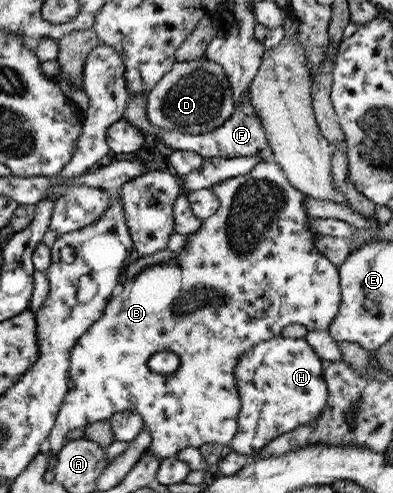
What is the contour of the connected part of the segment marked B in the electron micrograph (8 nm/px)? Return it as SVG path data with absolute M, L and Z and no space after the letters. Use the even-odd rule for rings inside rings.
M270 161L257 162L250 172L242 176L235 176L224 179L218 183L210 185L210 189L218 199L218 208L207 219L200 222L200 227L192 234L186 234L186 248L175 253L172 260L160 262L153 267L146 267L132 279L126 280L112 294L106 302L106 306L100 318L88 326L86 332L76 339L76 343L70 350L68 367L68 376L73 386L66 391L62 399L62 404L56 413L56 418L45 443L45 447L53 456L61 448L64 436L69 430L78 427L84 427L98 420L107 420L114 413L128 411L140 416L144 425L148 427L148 434L151 441L148 449L148 455L151 455L156 461L162 461L168 458L175 458L176 454L184 448L196 448L204 444L218 443L223 446L229 446L232 436L236 434L236 422L238 410L240 410L240 397L238 389L234 385L234 366L236 360L252 346L256 346L260 340L270 340L274 336L279 336L281 330L288 324L301 324L306 330L327 330L330 321L336 317L338 307L340 307L340 286L337 267L334 266L324 255L320 255L312 244L312 232L310 232L309 216L304 210L304 192L298 192L288 184L282 169ZM163 350L173 352L179 358L179 364L173 374L162 376L160 373L154 373L146 367L146 361L156 352Z

